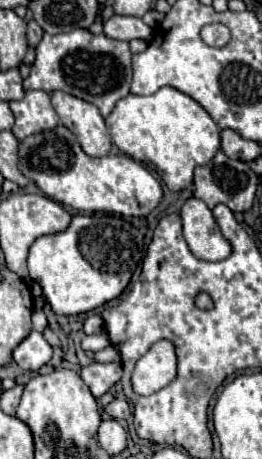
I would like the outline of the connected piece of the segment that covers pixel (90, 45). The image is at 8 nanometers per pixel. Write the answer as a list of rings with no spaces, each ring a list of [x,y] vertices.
[[[78,28],[66,34],[44,34],[36,46],[36,60],[30,76],[24,80],[24,90],[64,90],[76,98],[92,102],[100,108],[102,116],[108,116],[114,104],[130,92],[132,82],[132,52],[128,42],[108,38],[104,32],[92,34],[86,28]]]

